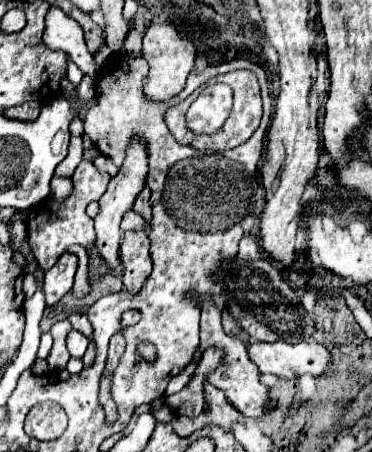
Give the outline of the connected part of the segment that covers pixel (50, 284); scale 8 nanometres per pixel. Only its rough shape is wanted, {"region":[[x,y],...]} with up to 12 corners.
{"region":[[64,253],[44,277],[46,303],[74,285],[76,255]]}

